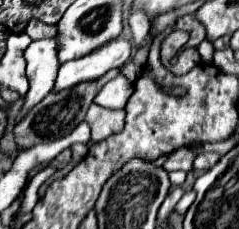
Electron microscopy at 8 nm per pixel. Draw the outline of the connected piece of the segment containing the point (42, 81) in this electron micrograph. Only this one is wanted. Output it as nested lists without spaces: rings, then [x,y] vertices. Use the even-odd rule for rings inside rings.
[[[37,40],[31,42],[25,50],[27,60],[27,78],[29,92],[25,94],[23,108],[17,114],[17,124],[37,106],[53,88],[53,74],[57,74],[57,44],[55,40]]]

